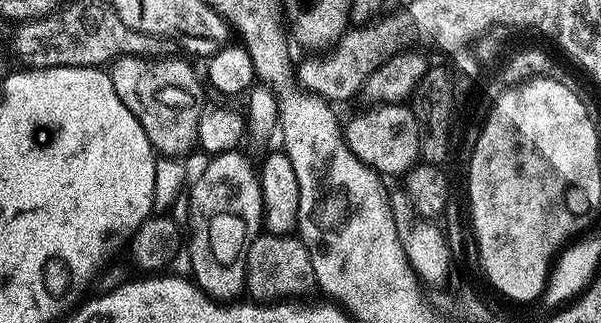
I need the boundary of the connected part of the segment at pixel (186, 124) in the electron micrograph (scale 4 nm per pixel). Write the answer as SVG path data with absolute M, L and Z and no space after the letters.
M123 55L114 59L108 68L115 93L119 93L119 101L123 101L123 105L127 105L131 113L135 113L154 152L165 157L181 157L189 146L192 148L196 144L199 117L206 106L206 88L203 86L202 76L200 79L193 72L193 67L187 60L173 58Z

